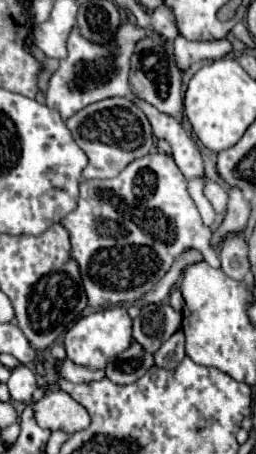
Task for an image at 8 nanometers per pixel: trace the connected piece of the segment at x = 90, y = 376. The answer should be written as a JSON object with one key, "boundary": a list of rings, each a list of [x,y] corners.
{"boundary":[[[65,359],[61,363],[61,375],[63,375],[63,379],[67,379],[71,383],[89,383],[89,381],[99,381],[105,377],[103,371],[87,371],[87,367],[75,365],[75,363],[71,363],[71,359]]]}

